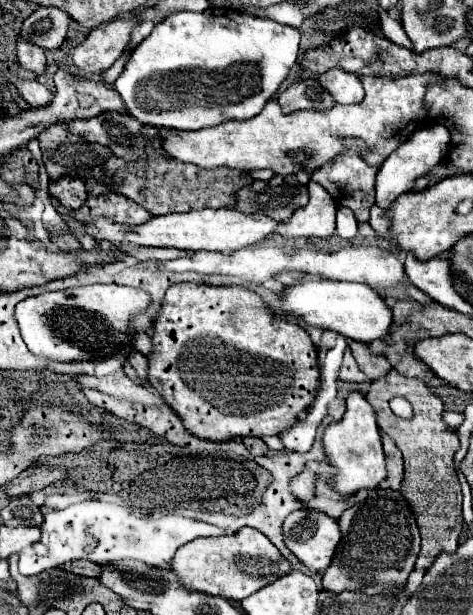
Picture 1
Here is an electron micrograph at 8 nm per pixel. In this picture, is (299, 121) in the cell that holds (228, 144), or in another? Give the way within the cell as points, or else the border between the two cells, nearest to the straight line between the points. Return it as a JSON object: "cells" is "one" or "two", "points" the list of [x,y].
{"cells":"one","points":[[229,148],[287,128]]}

